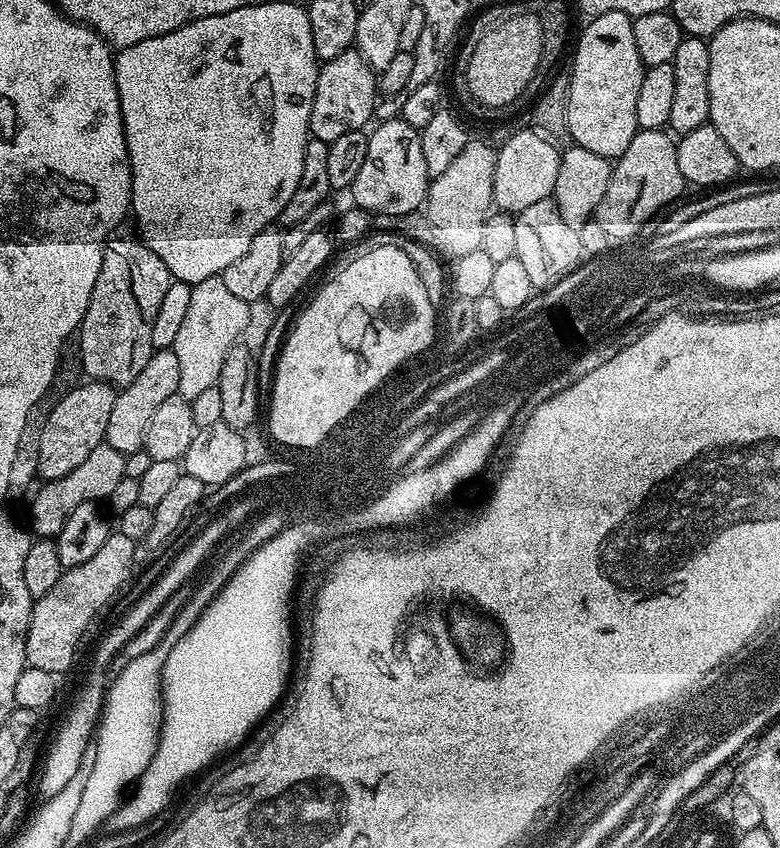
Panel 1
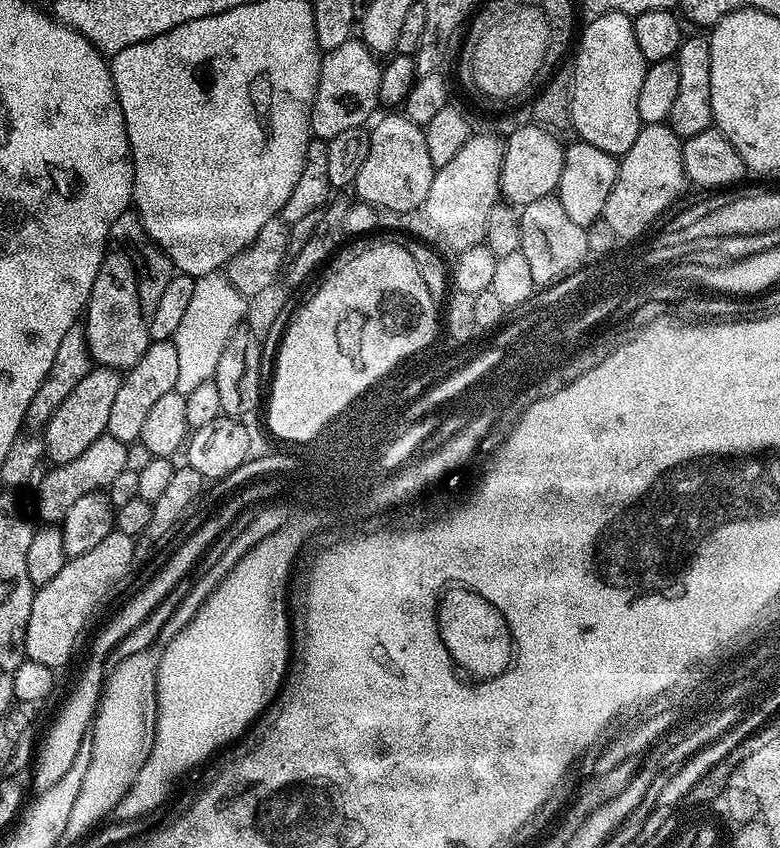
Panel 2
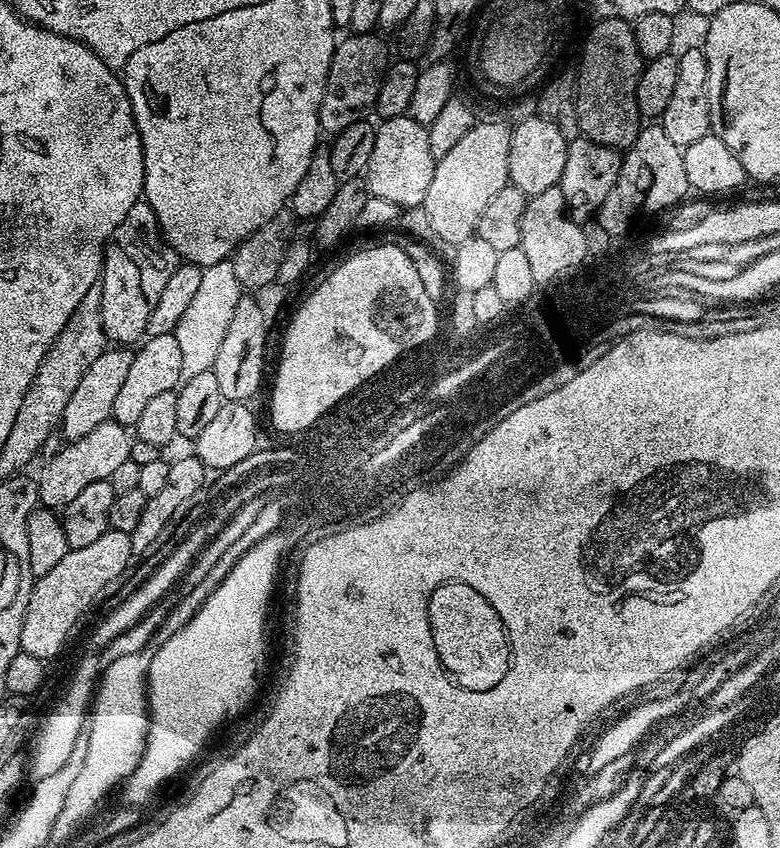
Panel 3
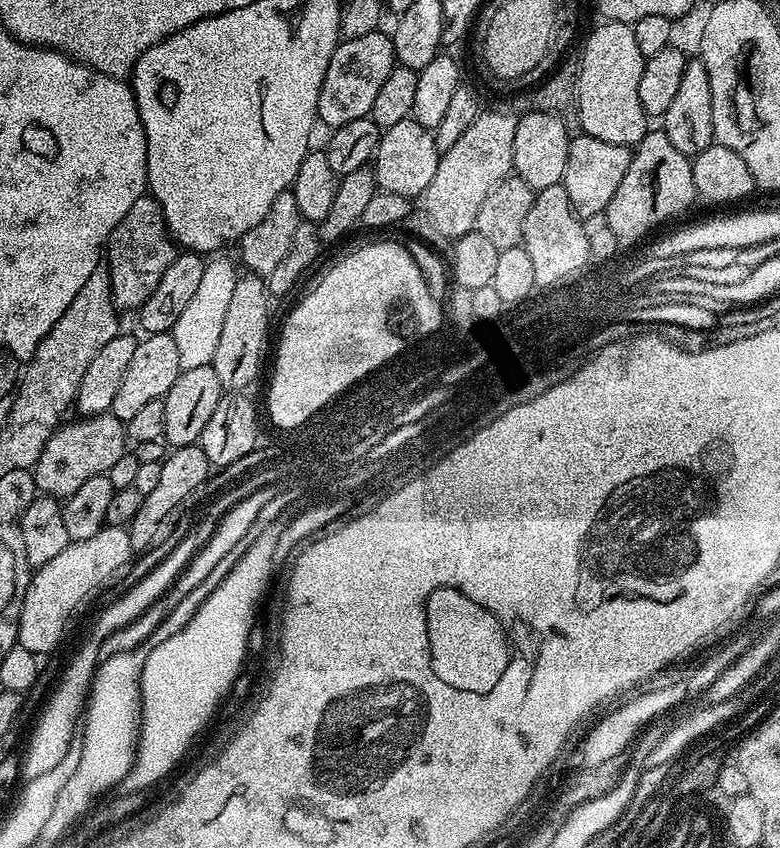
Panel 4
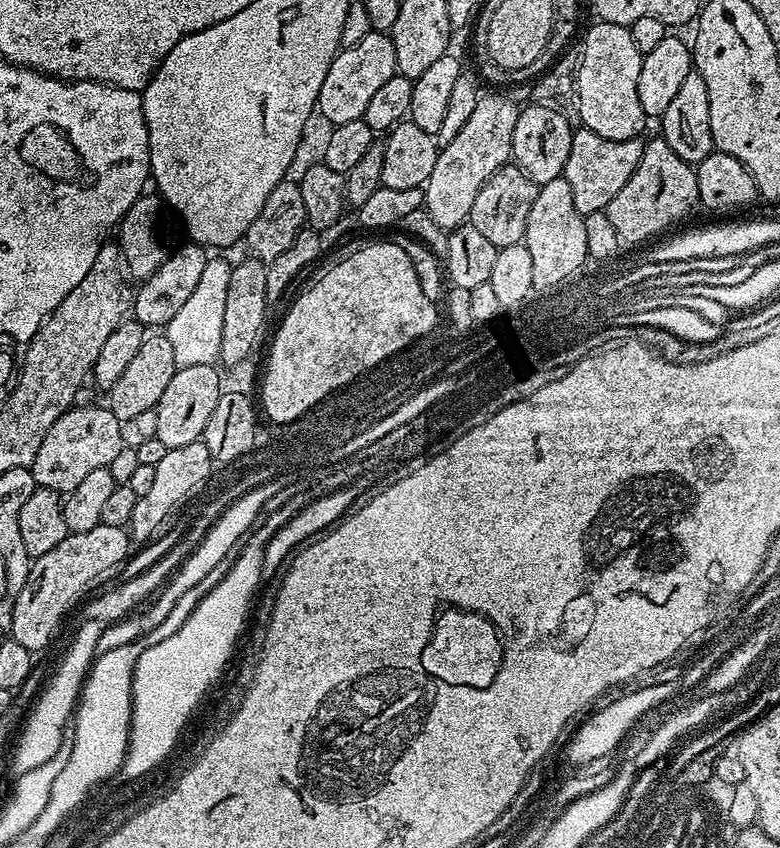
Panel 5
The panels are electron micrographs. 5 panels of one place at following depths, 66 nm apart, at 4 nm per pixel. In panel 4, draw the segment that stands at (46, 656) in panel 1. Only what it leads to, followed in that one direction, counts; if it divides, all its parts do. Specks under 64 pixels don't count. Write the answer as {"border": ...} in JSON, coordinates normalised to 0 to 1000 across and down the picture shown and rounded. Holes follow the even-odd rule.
{"border":[[[136,620],[131,625],[126,625],[126,630],[121,630],[121,634],[110,634],[109,637],[94,637],[85,644],[85,649],[79,649],[79,653],[74,653],[69,658],[64,658],[64,663],[59,663],[59,667],[45,671],[40,676],[36,685],[36,695],[31,702],[28,710],[28,719],[26,721],[26,732],[23,733],[23,748],[21,749],[24,763],[38,767],[47,771],[55,769],[67,769],[77,759],[77,754],[82,750],[82,739],[87,736],[87,730],[127,696],[132,689],[138,689],[147,682],[149,675],[154,675],[164,665],[164,659],[172,656],[168,646],[168,637],[165,624],[163,621],[146,623]]]}

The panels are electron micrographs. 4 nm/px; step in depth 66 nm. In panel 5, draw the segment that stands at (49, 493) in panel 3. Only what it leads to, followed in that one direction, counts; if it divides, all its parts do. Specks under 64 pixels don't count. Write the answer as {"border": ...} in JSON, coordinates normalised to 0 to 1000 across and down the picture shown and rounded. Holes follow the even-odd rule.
{"border":[[[103,474],[86,481],[79,493],[74,493],[74,498],[64,502],[59,517],[54,517],[49,537],[44,539],[40,554],[47,575],[86,583],[95,578],[95,573],[101,573],[118,555],[137,552],[141,545],[146,545],[151,531],[160,527],[154,496],[146,493],[144,485],[132,475]]]}

